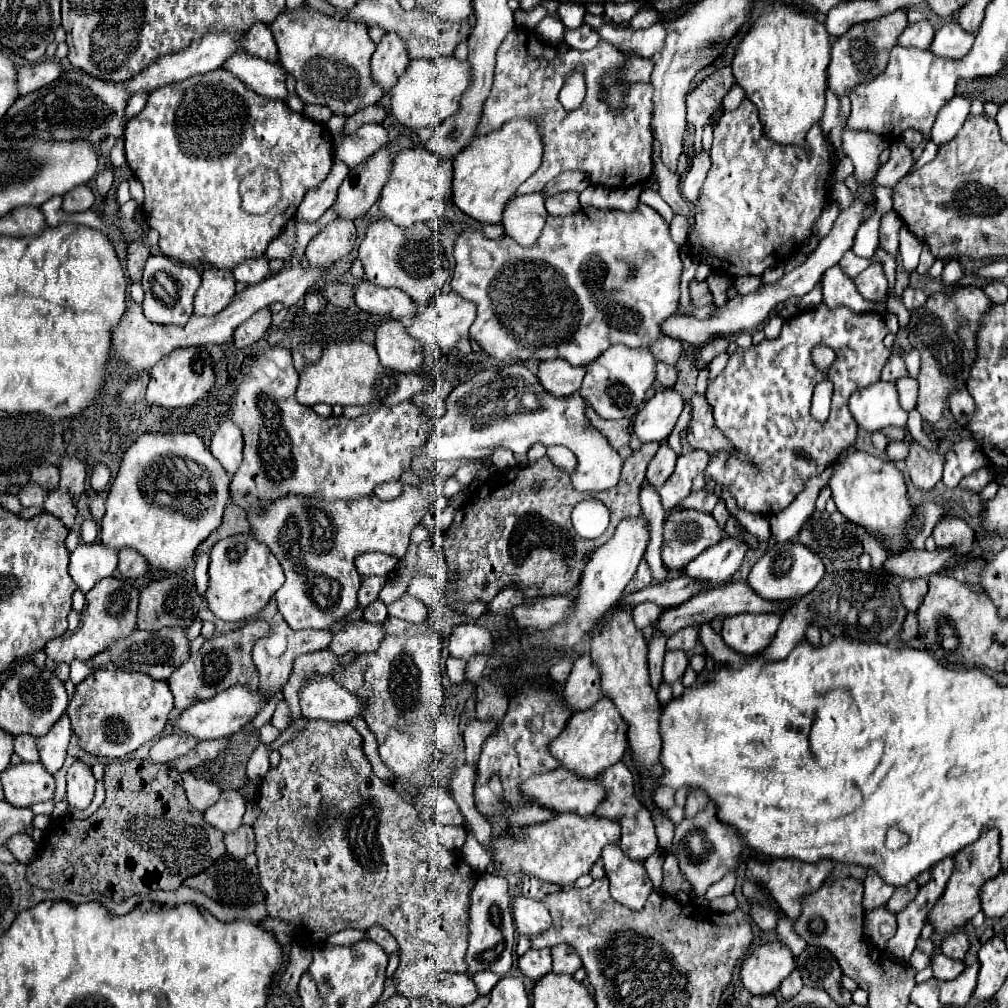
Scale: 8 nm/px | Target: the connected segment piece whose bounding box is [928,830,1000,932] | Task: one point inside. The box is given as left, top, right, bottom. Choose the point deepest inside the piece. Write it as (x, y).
(976, 865)

